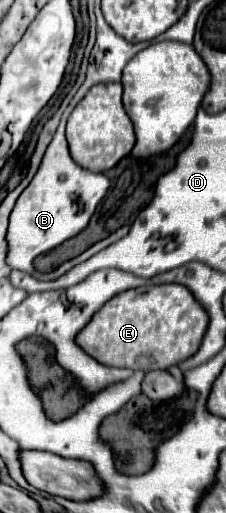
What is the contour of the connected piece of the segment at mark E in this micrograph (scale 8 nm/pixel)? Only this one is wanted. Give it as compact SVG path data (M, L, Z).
M181 284L145 286L111 298L77 336L77 344L95 360L115 368L141 372L167 370L191 358L209 328L207 310Z

